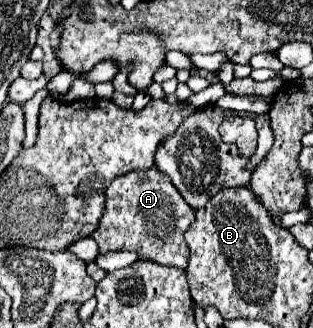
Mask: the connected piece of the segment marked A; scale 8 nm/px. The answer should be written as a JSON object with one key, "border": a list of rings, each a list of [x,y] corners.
{"border":[[[152,166],[148,170],[128,172],[108,186],[104,214],[90,238],[96,240],[100,254],[114,250],[134,250],[140,260],[144,258],[164,266],[186,268],[188,246],[184,242],[184,232],[192,220],[194,210],[172,186],[172,180]]]}

